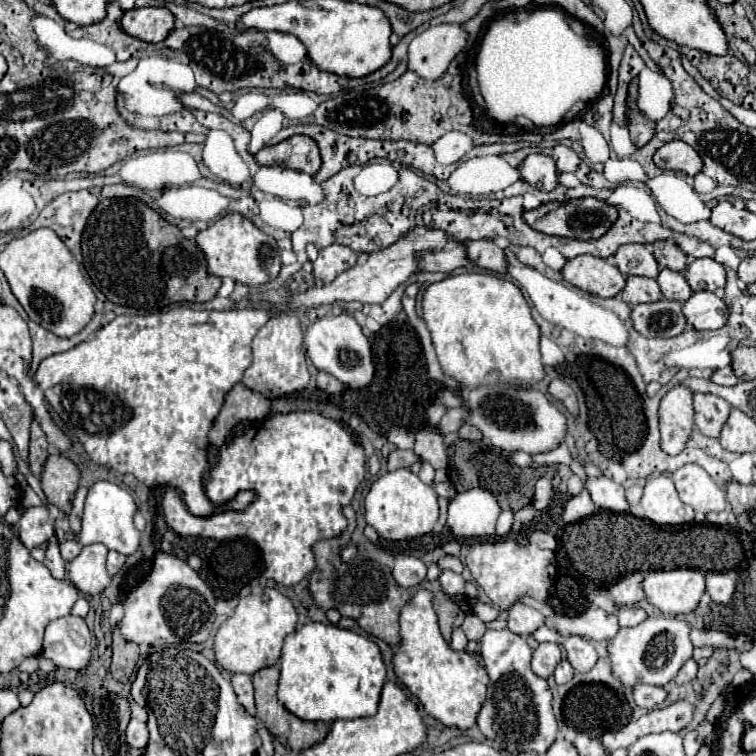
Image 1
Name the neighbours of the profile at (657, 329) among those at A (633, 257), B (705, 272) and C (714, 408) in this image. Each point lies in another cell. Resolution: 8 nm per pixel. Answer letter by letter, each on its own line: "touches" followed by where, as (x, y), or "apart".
A: apart
B: apart
C: apart

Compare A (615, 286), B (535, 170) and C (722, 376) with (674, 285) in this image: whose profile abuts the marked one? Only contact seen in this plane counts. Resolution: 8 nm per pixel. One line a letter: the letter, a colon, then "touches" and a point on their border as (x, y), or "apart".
A: apart
B: apart
C: apart

